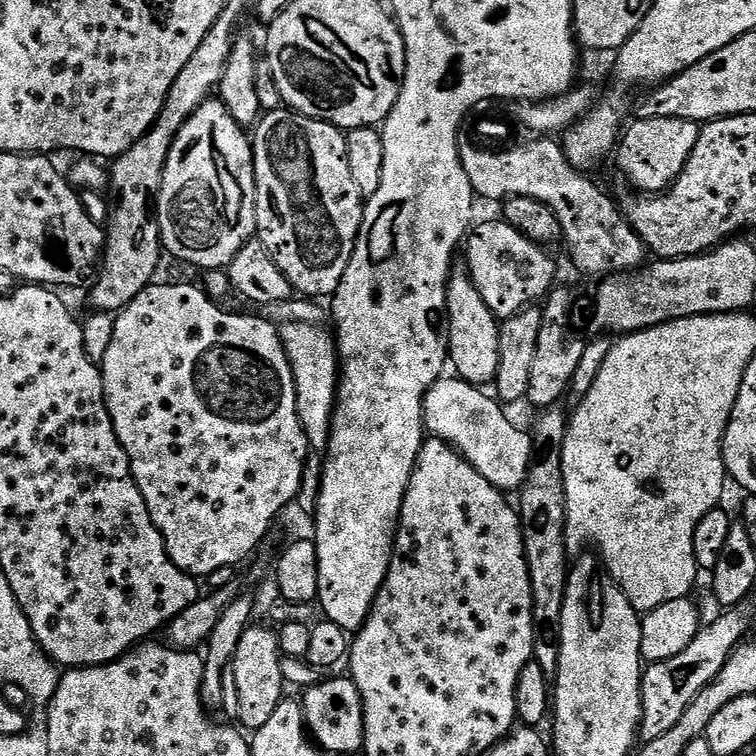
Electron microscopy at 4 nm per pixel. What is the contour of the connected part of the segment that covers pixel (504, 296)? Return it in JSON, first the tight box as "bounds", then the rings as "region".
{"bounds":[466,218,557,322],"region":[[[502,218],[479,224],[471,229],[466,240],[466,272],[472,277],[478,294],[482,294],[482,302],[490,306],[497,321],[503,322],[521,312],[523,308],[535,305],[547,297],[557,283],[556,264],[552,261],[552,256],[548,253],[551,251],[547,247],[526,238]]]}

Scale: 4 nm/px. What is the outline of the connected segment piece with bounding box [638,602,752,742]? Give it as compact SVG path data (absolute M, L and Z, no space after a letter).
M745 602L721 611L721 616L713 624L705 623L701 627L694 642L690 642L690 646L682 650L682 654L674 654L674 658L666 658L657 664L648 664L643 669L640 682L642 714L638 733L641 741L647 742L666 734L666 730L670 730L670 726L674 726L678 718L682 718L682 714L686 714L686 706L690 706L698 693L718 675L728 660L728 655L749 635L748 626L752 622L750 605L751 603Z

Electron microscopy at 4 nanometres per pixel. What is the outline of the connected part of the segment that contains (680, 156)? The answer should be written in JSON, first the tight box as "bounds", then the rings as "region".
{"bounds":[614,118,701,194],"region":[[[686,118],[633,119],[623,129],[614,160],[620,163],[620,172],[640,194],[663,194],[682,174],[694,146],[698,146],[701,125]]]}

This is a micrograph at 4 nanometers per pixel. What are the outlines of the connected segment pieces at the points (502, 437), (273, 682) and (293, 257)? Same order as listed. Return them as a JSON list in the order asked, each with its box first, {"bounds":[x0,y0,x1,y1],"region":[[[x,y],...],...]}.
[{"bounds":[424,378,532,494],"region":[[[441,378],[424,399],[424,426],[435,439],[445,440],[451,448],[486,482],[505,494],[515,493],[526,482],[532,461],[532,437],[524,432],[503,412],[501,401],[495,395],[487,396],[483,387],[459,378]]]},{"bounds":[230,622,286,730],"region":[[[259,622],[253,623],[242,634],[230,668],[234,672],[234,682],[238,685],[239,723],[248,730],[266,726],[266,722],[270,722],[274,710],[278,710],[281,700],[286,696],[284,692],[286,685],[282,678],[280,637],[277,629],[263,628]]]},{"bounds":[254,106,366,298],"region":[[[284,106],[277,112],[263,113],[254,128],[256,236],[267,246],[278,270],[286,274],[293,289],[304,298],[336,295],[360,233],[366,200],[360,195],[358,186],[354,186],[354,177],[350,174],[347,141],[347,135],[341,129]]]}]

